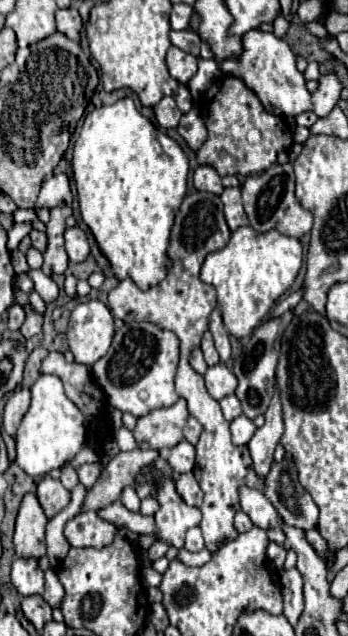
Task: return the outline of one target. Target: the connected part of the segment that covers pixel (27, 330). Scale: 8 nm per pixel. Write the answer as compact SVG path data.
M30 314L30 316L26 316L20 332L22 332L24 338L32 338L34 334L40 332L40 328L42 328L42 316L40 314Z

